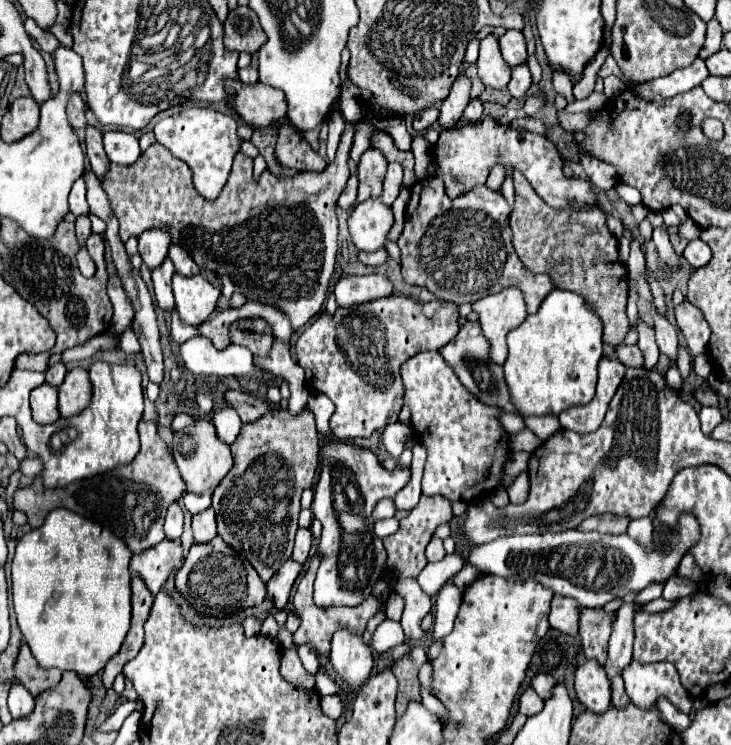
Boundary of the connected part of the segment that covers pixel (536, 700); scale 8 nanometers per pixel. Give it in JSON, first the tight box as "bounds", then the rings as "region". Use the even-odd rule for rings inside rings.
{"bounds":[519,686,543,716],"region":[[[527,686],[519,696],[519,712],[523,712],[525,716],[533,716],[535,712],[539,712],[539,708],[543,708],[543,700],[531,686]]]}

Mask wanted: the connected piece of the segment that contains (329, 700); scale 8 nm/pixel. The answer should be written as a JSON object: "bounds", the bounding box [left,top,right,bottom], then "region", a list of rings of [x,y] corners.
{"bounds":[321,696,343,718],"region":[[[321,696],[321,708],[323,708],[323,712],[327,716],[339,718],[339,714],[343,710],[343,704],[341,704],[339,696]]]}

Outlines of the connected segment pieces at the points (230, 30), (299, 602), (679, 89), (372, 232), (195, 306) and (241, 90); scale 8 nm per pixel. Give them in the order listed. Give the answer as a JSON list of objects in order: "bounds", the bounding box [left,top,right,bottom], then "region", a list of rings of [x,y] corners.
[{"bounds":[225,6,267,54],"region":[[[239,6],[225,20],[225,48],[255,54],[267,40],[259,18],[249,6]]]},{"bounds":[293,554,383,658],"region":[[[313,554],[309,558],[309,568],[305,572],[305,576],[301,578],[299,582],[299,588],[297,588],[297,594],[293,596],[293,608],[301,620],[301,626],[299,630],[293,634],[295,642],[297,644],[309,644],[321,658],[327,658],[329,656],[329,642],[331,642],[331,636],[333,632],[337,630],[349,630],[351,634],[357,634],[361,636],[365,632],[365,624],[371,616],[375,616],[377,612],[383,612],[383,602],[377,598],[377,596],[367,596],[367,600],[359,606],[337,606],[337,608],[321,608],[313,602],[313,578],[315,578],[315,572],[317,572],[317,566],[319,566],[319,554]]]},{"bounds":[633,58,709,100],"region":[[[697,58],[691,66],[675,70],[669,76],[661,76],[661,78],[655,78],[651,82],[639,84],[633,90],[643,100],[653,100],[657,96],[673,98],[677,94],[683,94],[683,92],[699,86],[707,76],[709,76],[709,70],[707,70],[705,62],[701,58]]]},{"bounds":[349,200,393,252],"region":[[[365,200],[357,204],[349,216],[351,240],[361,252],[379,250],[393,226],[393,212],[381,200]]]},{"bounds":[173,274,219,324],"region":[[[201,274],[197,276],[173,276],[173,294],[175,294],[175,308],[183,324],[201,324],[209,318],[215,310],[219,288],[215,288],[209,280]]]},{"bounds":[227,82,287,128],"region":[[[257,82],[255,86],[247,84],[227,84],[231,92],[235,92],[233,110],[249,124],[265,128],[277,124],[281,118],[287,118],[287,100],[285,94],[277,88],[263,86]]]}]

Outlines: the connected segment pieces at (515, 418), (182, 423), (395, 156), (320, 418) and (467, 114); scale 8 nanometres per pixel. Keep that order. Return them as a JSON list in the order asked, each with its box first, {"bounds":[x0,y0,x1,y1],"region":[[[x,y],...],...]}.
[{"bounds":[500,413,525,434],"region":[[[503,413],[500,420],[509,434],[516,434],[525,428],[523,418],[517,413]]]},{"bounds":[171,414,195,430],"region":[[[177,414],[175,418],[173,418],[173,424],[171,424],[171,428],[173,430],[181,430],[181,428],[187,428],[187,426],[193,426],[195,424],[195,416],[191,416],[191,414]]]},{"bounds":[371,132,413,174],"region":[[[375,132],[373,134],[373,140],[371,140],[371,146],[375,146],[375,148],[379,148],[385,156],[387,156],[387,160],[389,162],[401,162],[401,164],[407,164],[407,160],[409,160],[409,164],[407,164],[407,174],[413,174],[413,154],[411,152],[403,152],[403,150],[399,150],[397,146],[395,146],[395,142],[393,142],[393,138],[389,138],[387,134],[381,134],[381,132]]]},{"bounds":[307,392,335,436],"region":[[[311,392],[307,406],[311,408],[311,412],[315,412],[319,434],[329,436],[331,434],[331,430],[329,430],[329,418],[331,418],[331,414],[335,410],[333,402],[325,394],[321,394],[321,392]]]},{"bounds":[463,98,483,122],"region":[[[473,98],[473,100],[467,104],[467,108],[465,108],[465,112],[463,112],[463,118],[465,118],[467,122],[477,122],[481,116],[483,116],[483,104],[481,104],[479,98]]]}]

